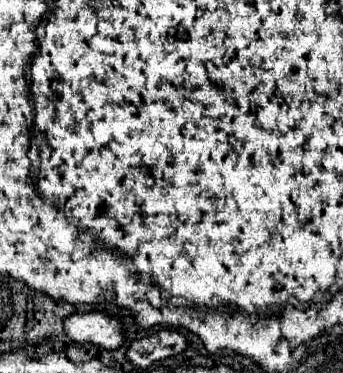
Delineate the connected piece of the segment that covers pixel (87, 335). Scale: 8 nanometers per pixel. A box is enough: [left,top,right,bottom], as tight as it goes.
[64,312,126,350]

